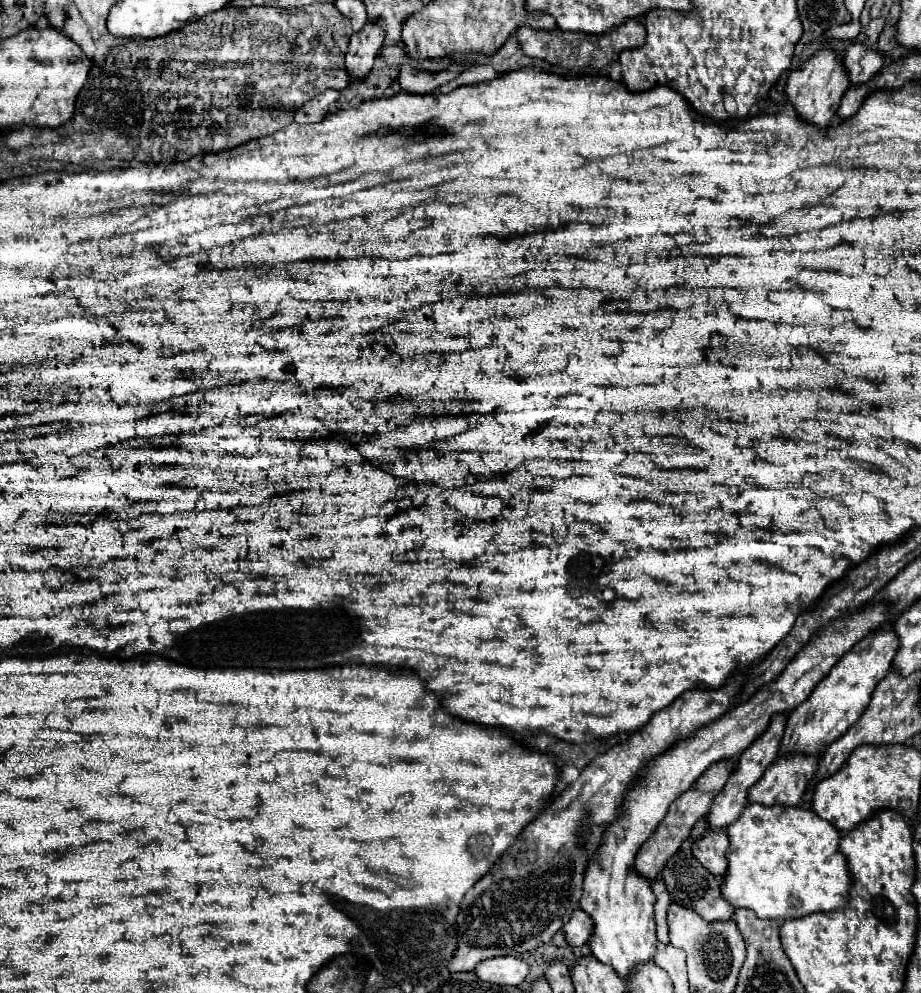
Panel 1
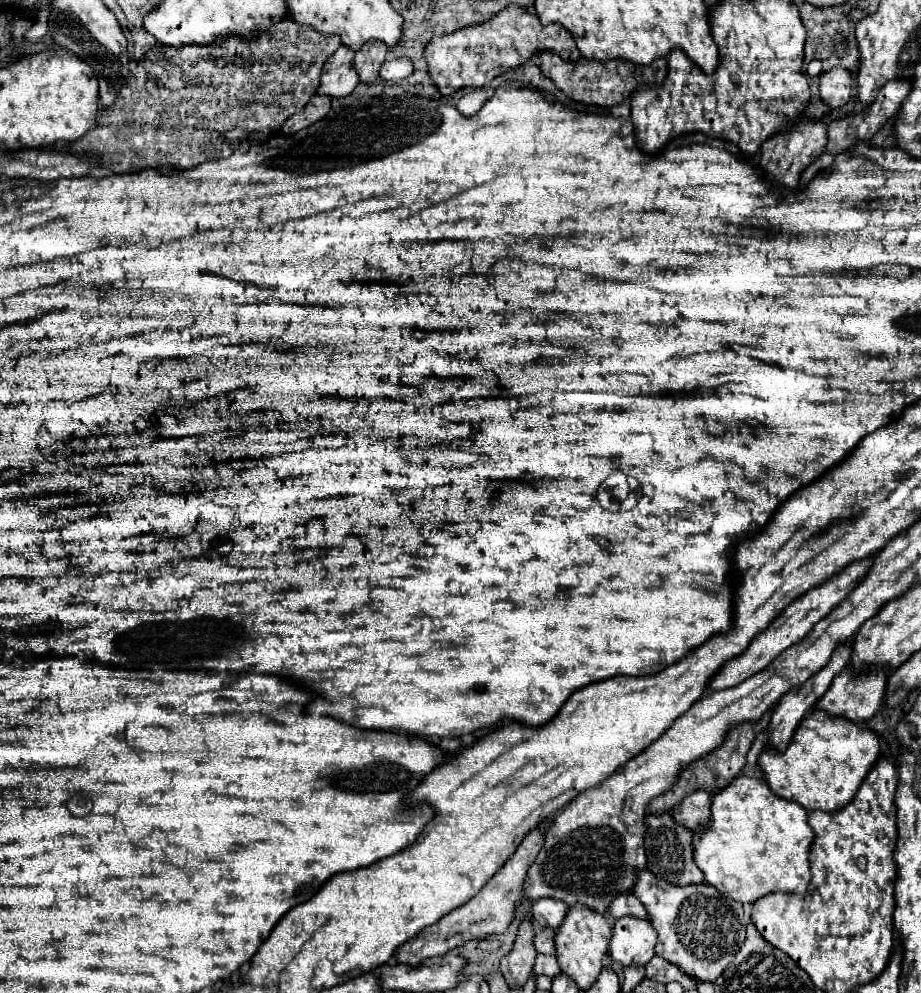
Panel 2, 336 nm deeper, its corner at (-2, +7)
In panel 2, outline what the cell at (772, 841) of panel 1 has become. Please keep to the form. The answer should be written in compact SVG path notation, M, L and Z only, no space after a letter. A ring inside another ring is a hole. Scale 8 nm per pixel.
M738 775L730 781L724 789L712 795L710 807L710 821L694 831L692 847L694 847L694 861L698 869L704 873L704 879L714 885L724 897L730 897L740 903L754 903L758 897L764 897L774 891L782 893L804 893L810 883L810 865L808 865L808 851L814 841L812 827L808 825L808 813L802 805L794 801L786 801L770 791L770 787L756 779Z

